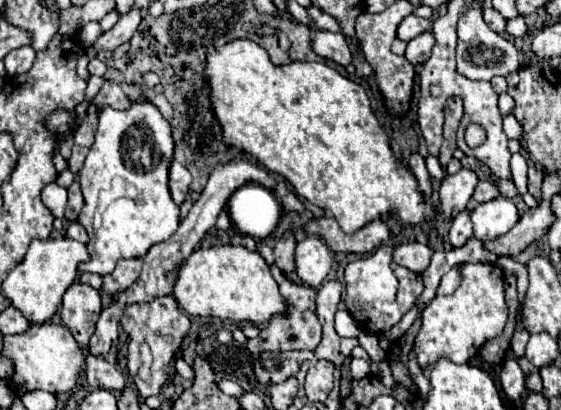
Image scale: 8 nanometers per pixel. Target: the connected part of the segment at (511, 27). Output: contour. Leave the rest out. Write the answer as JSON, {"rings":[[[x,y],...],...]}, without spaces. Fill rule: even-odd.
{"rings":[[[523,17],[507,20],[506,32],[515,38],[522,38],[527,33],[527,25]]]}

